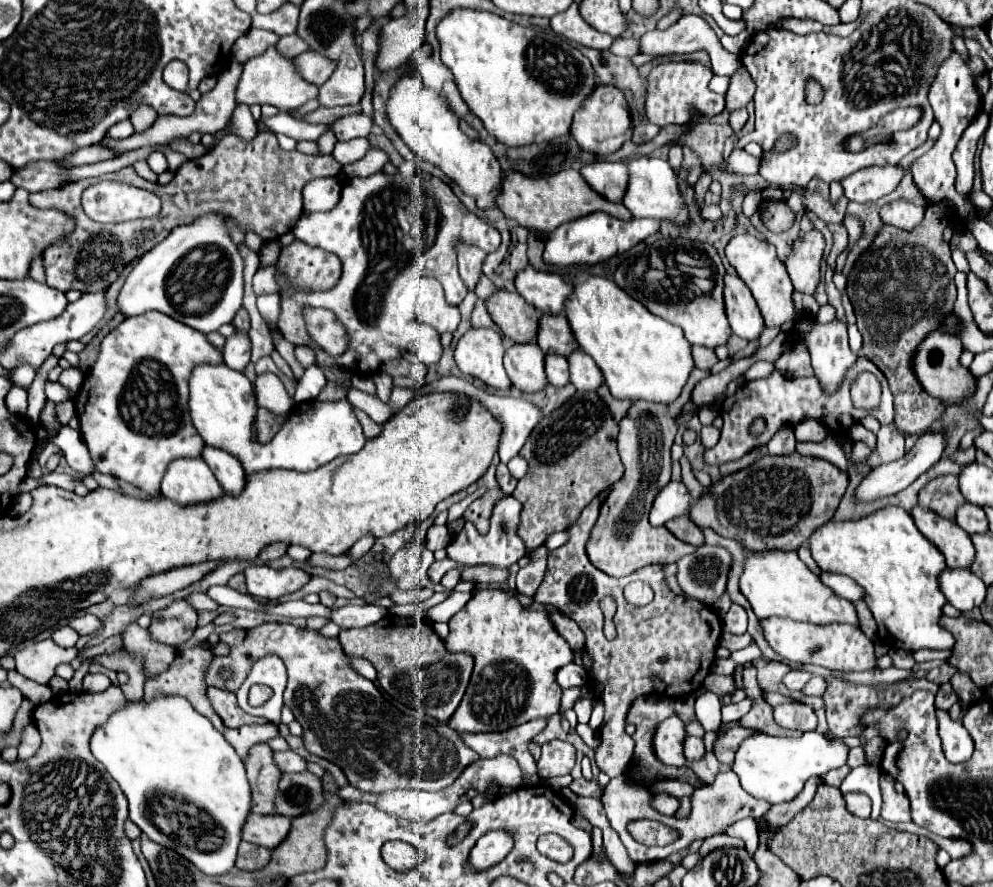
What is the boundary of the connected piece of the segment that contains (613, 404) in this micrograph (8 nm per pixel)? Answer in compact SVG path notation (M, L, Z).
M605 384L597 390L597 394L599 394L601 400L607 404L607 408L611 410L611 416L613 416L617 422L621 422L621 420L627 416L627 408L631 406L629 400L615 400L615 398L611 396L611 392L607 392L607 386L605 386Z

